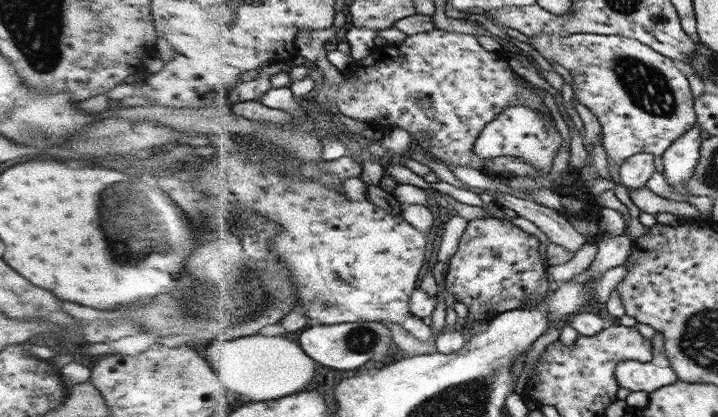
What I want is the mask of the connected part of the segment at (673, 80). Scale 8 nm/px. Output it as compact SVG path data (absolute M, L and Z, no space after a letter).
M540 34L529 37L527 43L549 63L556 62L569 70L574 78L574 97L598 117L605 153L617 166L638 153L652 153L654 156L664 154L696 124L698 114L694 114L692 110L692 92L688 86L688 78L674 66L667 55L652 50L638 39L602 34L570 34L566 38Z

